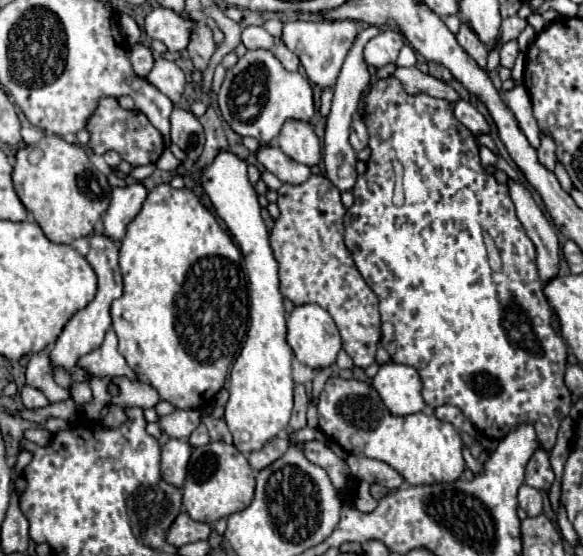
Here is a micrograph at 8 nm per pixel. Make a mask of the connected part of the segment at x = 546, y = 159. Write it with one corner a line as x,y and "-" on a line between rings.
546,133
542,135
542,145
538,147
538,159
542,165
546,165
550,171
554,171
554,165
556,165
556,145
554,145
554,139

